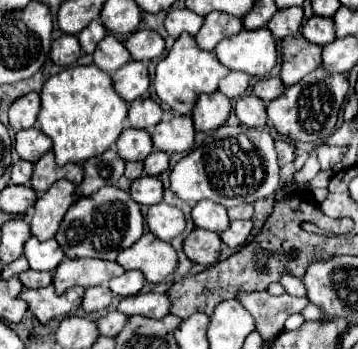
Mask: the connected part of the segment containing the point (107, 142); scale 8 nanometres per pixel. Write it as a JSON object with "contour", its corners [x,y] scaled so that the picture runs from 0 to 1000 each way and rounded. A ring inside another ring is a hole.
{"contour":[[[204,186],[142,215],[115,255],[109,370],[148,404],[159,473],[232,467],[299,433],[344,375],[355,295],[321,266],[310,221],[265,186]]]}

